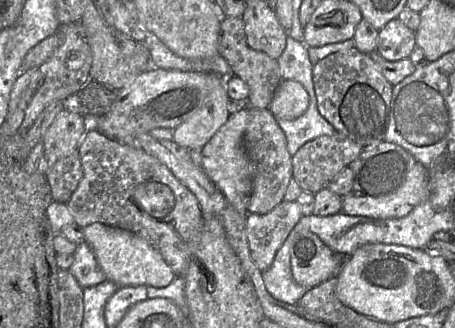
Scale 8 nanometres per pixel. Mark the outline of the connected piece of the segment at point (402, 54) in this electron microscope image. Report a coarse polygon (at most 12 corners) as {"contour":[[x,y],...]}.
{"contour":[[398,17],[378,31],[376,52],[409,58],[415,32]]}

